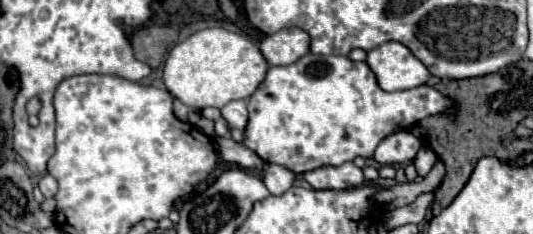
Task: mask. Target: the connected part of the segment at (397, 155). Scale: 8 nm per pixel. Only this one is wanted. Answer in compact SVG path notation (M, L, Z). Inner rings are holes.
M398 131L396 135L388 135L388 139L384 139L376 147L374 159L380 165L408 165L412 163L420 147L420 137L410 131Z

